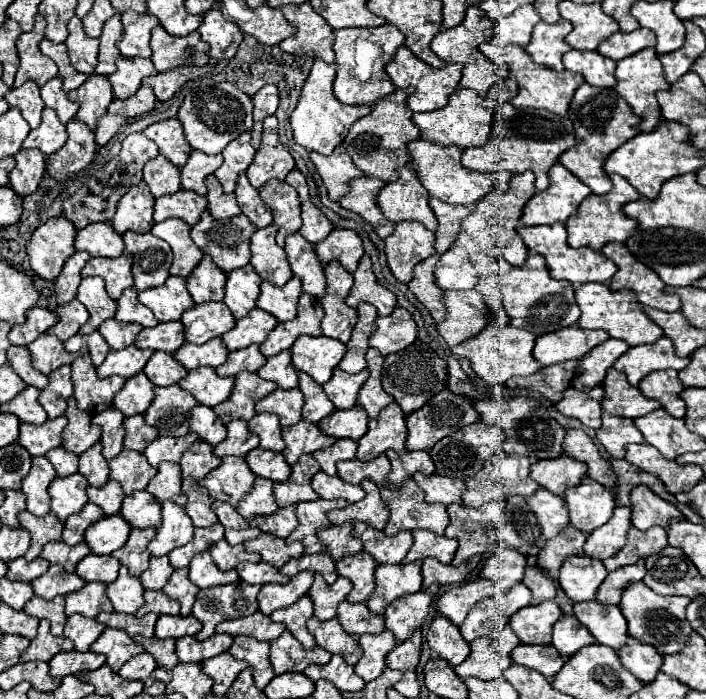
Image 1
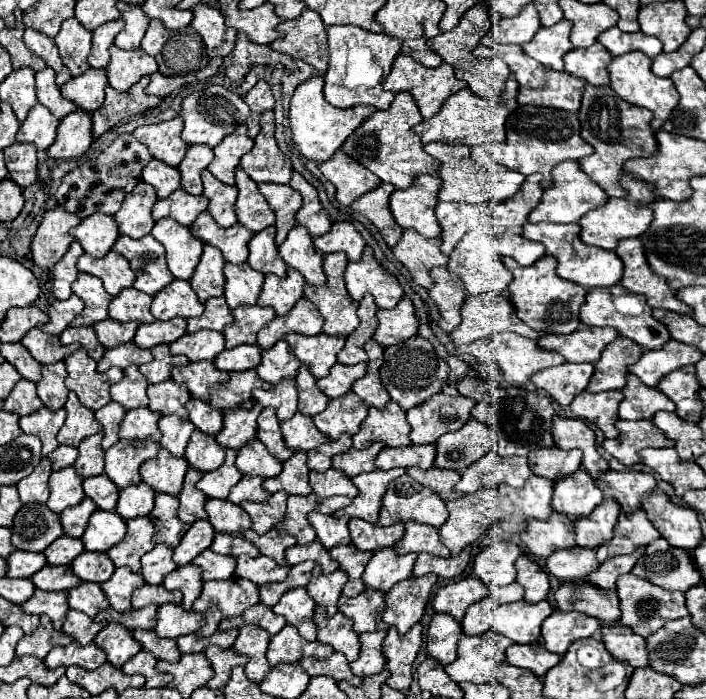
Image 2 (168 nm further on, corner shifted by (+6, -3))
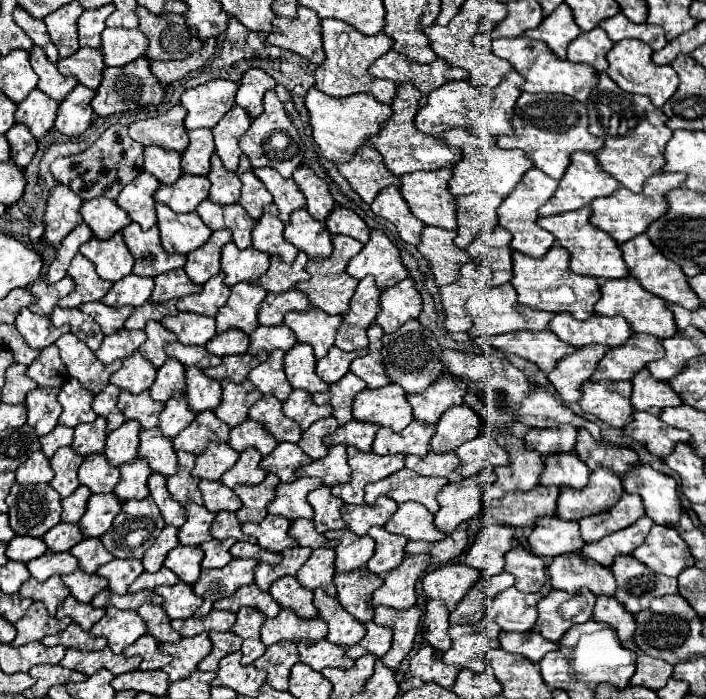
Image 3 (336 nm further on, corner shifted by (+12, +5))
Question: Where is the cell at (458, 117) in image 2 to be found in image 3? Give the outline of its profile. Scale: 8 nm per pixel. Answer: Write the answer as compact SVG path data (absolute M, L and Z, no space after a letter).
M514 69L494 89L486 89L486 87L476 89L468 81L450 81L438 87L436 91L432 91L432 95L428 95L428 105L422 107L416 115L416 129L424 135L438 135L452 127L462 127L470 135L476 135L476 137L510 135L512 133L512 125L510 125L512 107L516 99L520 97L520 83L524 83L524 79Z

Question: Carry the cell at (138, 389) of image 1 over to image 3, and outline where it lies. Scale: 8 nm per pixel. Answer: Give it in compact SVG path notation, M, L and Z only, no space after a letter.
M134 353L132 357L122 361L122 367L116 373L112 373L110 383L120 387L122 391L138 395L150 389L150 385L154 383L154 375L156 369L140 353Z

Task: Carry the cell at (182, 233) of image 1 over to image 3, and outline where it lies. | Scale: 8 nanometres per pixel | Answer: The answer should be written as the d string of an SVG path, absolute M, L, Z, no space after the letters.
M156 205L162 247L168 255L188 255L202 247L212 231L192 213L176 213L168 205Z

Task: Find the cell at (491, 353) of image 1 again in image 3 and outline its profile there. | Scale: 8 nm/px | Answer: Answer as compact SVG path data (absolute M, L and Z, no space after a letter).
M512 331L494 337L476 337L476 345L492 345L504 353L514 353L526 361L532 361L546 375L556 367L556 361L574 353L576 347L560 341L552 331Z

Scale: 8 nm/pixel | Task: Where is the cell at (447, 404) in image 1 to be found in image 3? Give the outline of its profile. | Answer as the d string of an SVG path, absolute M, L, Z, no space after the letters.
M442 375L440 379L436 379L436 383L432 383L432 387L428 387L428 391L420 395L408 395L408 403L414 409L414 419L436 425L446 409L464 403L464 395L464 381L452 379L452 375Z

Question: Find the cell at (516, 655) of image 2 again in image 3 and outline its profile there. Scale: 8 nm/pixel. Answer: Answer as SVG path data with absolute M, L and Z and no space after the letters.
M526 631L526 633L500 633L500 647L508 653L518 653L532 663L538 663L546 653L556 651L558 643L546 641L540 633L536 631Z

